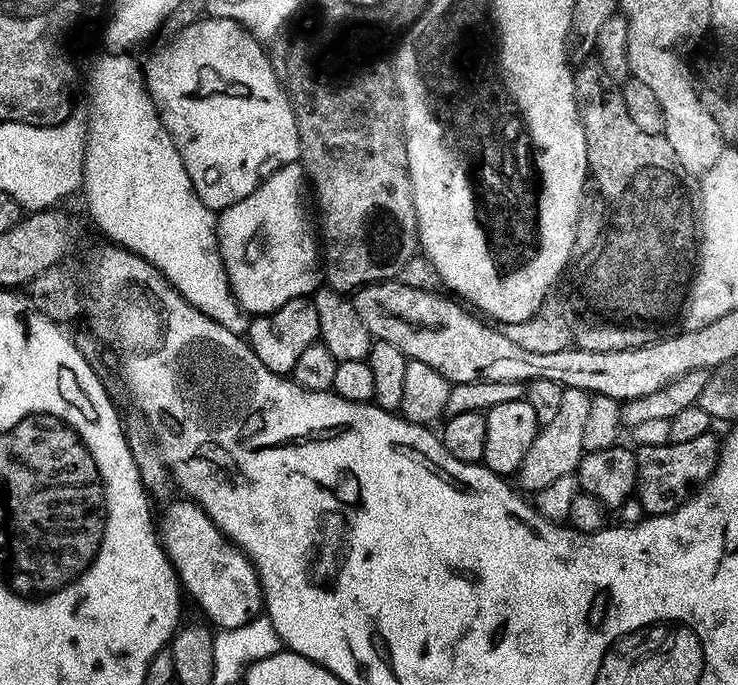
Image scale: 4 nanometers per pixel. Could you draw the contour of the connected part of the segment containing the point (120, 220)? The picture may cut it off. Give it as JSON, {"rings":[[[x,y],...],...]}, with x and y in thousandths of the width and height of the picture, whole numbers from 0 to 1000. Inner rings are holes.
{"rings":[[[179,79],[163,80],[168,82],[160,83],[148,99],[146,107],[137,114],[136,124],[130,128],[130,142],[125,146],[125,165],[117,169],[119,200],[117,201],[117,219],[114,220],[111,288],[114,286],[115,295],[119,296],[119,309],[125,314],[126,324],[146,343],[142,346],[150,355],[160,356],[163,361],[187,371],[198,382],[207,385],[264,450],[274,453],[275,457],[290,464],[293,470],[306,476],[306,482],[327,488],[335,486],[339,472],[337,457],[332,455],[331,448],[321,441],[320,432],[314,428],[314,419],[309,410],[309,401],[295,365],[295,347],[293,346],[294,311],[289,305],[282,304],[279,295],[274,295],[274,289],[268,289],[268,283],[263,277],[263,266],[257,266],[257,254],[252,254],[252,242],[247,242],[247,231],[236,213],[233,197],[228,194],[228,185],[222,182],[222,172],[217,168],[217,153],[211,149],[207,130],[203,127],[203,117],[201,123],[199,114],[195,112],[194,96],[182,83],[173,82]]]}

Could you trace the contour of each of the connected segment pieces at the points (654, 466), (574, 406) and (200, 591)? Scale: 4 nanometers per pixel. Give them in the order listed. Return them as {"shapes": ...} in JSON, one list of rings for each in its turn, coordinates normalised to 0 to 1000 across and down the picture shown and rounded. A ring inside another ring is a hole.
{"shapes":[[[[962,632],[938,636],[934,642],[912,641],[897,651],[866,651],[862,661],[862,717],[859,727],[870,733],[870,745],[878,753],[896,753],[912,747],[921,734],[919,724],[927,718],[936,724],[949,708],[965,695],[976,673],[977,644]]],[[[782,566],[764,568],[756,604],[744,619],[736,620],[728,629],[724,645],[718,645],[718,657],[713,657],[713,669],[707,669],[702,699],[705,699],[706,707],[703,711],[711,720],[725,721],[745,704],[752,704],[756,698],[774,695],[779,691],[793,661],[789,651],[789,632],[794,622],[794,603],[799,599],[797,581],[798,574]]],[[[238,727],[224,742],[228,743],[222,755],[214,759],[222,810],[232,820],[248,863],[260,869],[262,879],[283,899],[280,904],[302,920],[328,914],[348,898],[355,888],[352,845],[336,813],[293,772],[293,764],[267,739],[266,731]]]]}

